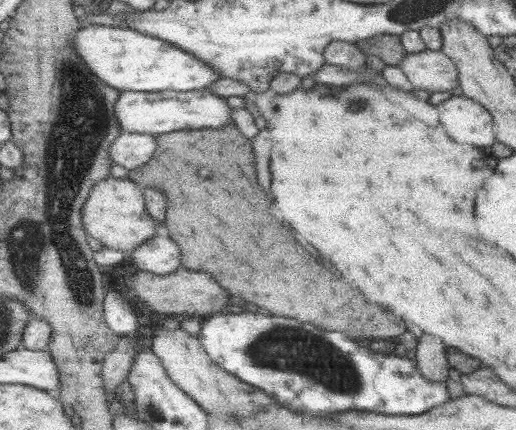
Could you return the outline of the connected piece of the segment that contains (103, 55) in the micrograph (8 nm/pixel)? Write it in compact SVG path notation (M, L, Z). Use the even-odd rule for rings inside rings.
M104 25L87 26L76 33L73 43L78 56L88 64L94 75L122 92L204 90L207 85L214 83L216 78L220 78L213 67L194 55L167 41L134 29Z

